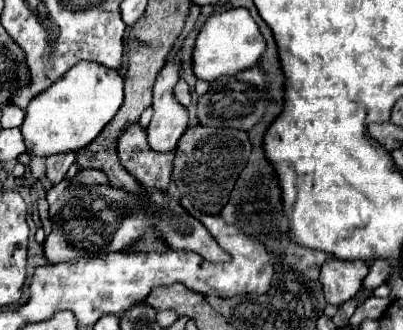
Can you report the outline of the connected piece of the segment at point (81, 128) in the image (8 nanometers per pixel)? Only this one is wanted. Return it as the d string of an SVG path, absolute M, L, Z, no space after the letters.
M80 61L68 69L60 81L36 95L26 107L22 135L26 147L34 155L56 155L86 147L118 113L124 99L124 79L116 69L92 61Z

